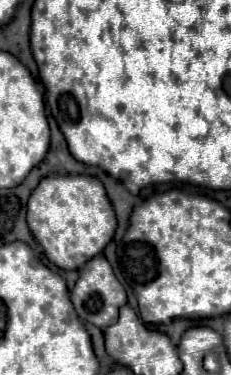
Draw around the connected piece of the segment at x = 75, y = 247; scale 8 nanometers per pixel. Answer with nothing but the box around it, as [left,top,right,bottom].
[27,175,117,269]

